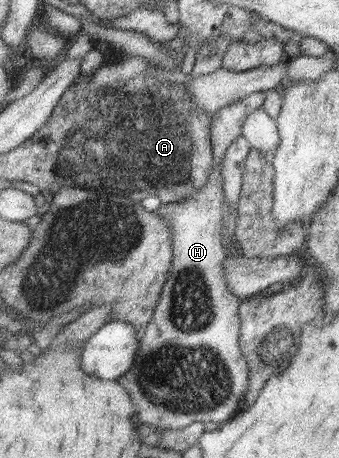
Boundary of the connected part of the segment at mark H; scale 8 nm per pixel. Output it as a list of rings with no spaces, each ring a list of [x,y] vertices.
[[[264,91],[253,92],[218,108],[211,118],[209,130],[212,158],[215,163],[208,171],[206,184],[185,199],[160,204],[153,212],[162,217],[173,232],[172,273],[162,286],[162,292],[154,305],[150,320],[139,333],[139,348],[137,348],[134,362],[118,380],[128,390],[138,422],[142,424],[176,430],[198,423],[223,423],[239,411],[240,398],[249,387],[248,365],[242,356],[238,342],[241,325],[238,305],[241,299],[228,293],[221,267],[221,262],[226,256],[220,244],[223,222],[222,172],[220,171],[222,165],[220,163],[228,146],[241,135],[246,115],[262,106],[263,94]]]

